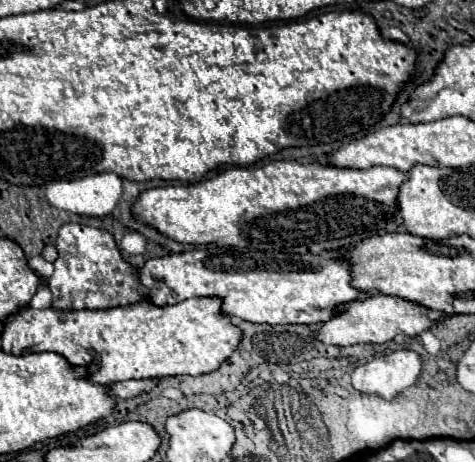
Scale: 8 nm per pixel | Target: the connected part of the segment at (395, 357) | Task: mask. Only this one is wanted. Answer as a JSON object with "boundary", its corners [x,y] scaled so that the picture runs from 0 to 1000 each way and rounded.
{"boundary":[[[836,758],[773,779],[743,801],[743,835],[764,853],[794,853],[811,866],[874,831],[886,810],[886,771],[869,758]]]}

